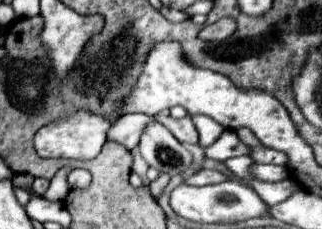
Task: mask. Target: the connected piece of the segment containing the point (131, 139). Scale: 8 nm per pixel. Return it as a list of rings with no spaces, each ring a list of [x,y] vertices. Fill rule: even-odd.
[[[131,113],[131,115],[121,115],[107,131],[107,139],[109,141],[117,141],[123,143],[125,149],[133,149],[139,143],[139,137],[143,133],[143,129],[147,127],[147,123],[153,117],[141,115],[141,113]]]

